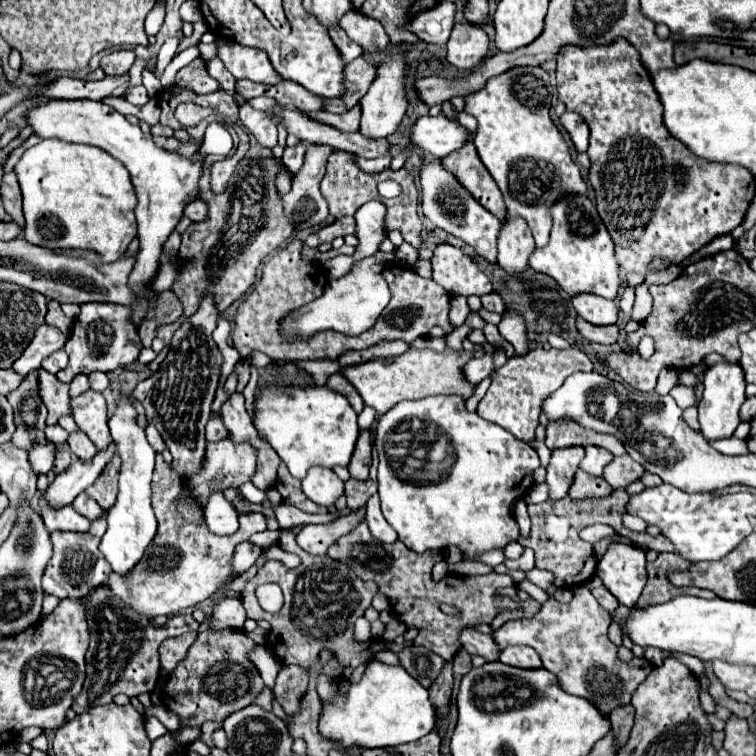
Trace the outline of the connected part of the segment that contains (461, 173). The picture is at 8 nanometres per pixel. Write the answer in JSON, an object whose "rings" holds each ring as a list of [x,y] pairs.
{"rings":[[[472,140],[464,142],[462,148],[450,152],[442,158],[442,166],[486,208],[490,210],[498,220],[504,220],[506,206],[502,200],[502,192],[498,186],[494,186],[494,180],[490,174],[486,174],[486,168],[482,166],[476,146]]]}

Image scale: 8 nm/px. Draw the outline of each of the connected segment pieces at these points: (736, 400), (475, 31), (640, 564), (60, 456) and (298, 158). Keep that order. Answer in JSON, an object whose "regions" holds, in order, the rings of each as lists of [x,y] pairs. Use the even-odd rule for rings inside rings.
{"regions":[[[[714,364],[708,368],[704,376],[704,394],[702,400],[698,402],[698,420],[700,420],[700,434],[706,440],[724,440],[734,434],[734,430],[740,424],[740,406],[744,404],[744,374],[738,364]]],[[[470,22],[454,24],[452,36],[448,40],[446,60],[460,70],[472,70],[488,56],[488,34]]],[[[612,542],[600,558],[596,574],[604,586],[618,598],[620,604],[636,606],[642,588],[646,586],[646,558],[644,550]]],[[[58,450],[56,460],[54,460],[54,472],[56,472],[56,474],[60,474],[60,472],[70,464],[70,462],[72,462],[70,452],[68,452],[68,450]]],[[[298,144],[294,148],[284,148],[284,156],[282,156],[282,162],[284,166],[290,170],[290,174],[296,174],[302,166],[302,158],[304,158],[304,150],[306,146],[304,144]]]]}

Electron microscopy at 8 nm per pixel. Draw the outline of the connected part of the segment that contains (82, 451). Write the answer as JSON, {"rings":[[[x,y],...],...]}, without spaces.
{"rings":[[[76,430],[68,436],[68,446],[70,446],[70,452],[76,454],[78,458],[82,460],[88,460],[96,454],[96,446],[90,442],[90,438],[86,438],[86,434],[82,430]]]}

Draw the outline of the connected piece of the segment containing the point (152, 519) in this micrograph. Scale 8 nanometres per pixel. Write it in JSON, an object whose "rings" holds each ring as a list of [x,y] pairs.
{"rings":[[[130,396],[120,398],[116,414],[108,420],[110,434],[118,444],[118,454],[122,458],[122,468],[120,468],[120,482],[118,482],[118,496],[116,502],[106,510],[106,520],[108,520],[108,530],[102,536],[100,542],[100,552],[104,554],[106,562],[112,566],[114,572],[126,574],[142,558],[146,546],[156,534],[156,516],[150,506],[150,480],[154,472],[154,448],[148,444],[144,430],[136,426],[136,410],[130,404]]]}

